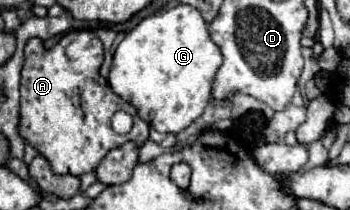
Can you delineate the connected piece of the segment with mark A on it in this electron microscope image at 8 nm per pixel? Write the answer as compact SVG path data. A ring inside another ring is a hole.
M94 31L66 33L60 43L48 51L42 47L40 39L30 39L26 45L20 85L20 135L50 161L50 167L58 175L70 173L80 177L84 173L94 173L110 149L122 147L126 141L142 147L148 139L150 125L138 117L136 107L118 97L110 87L98 85L98 69L104 59L102 53L102 41ZM120 109L134 117L134 127L128 135L116 133L114 141L110 119L114 111Z

